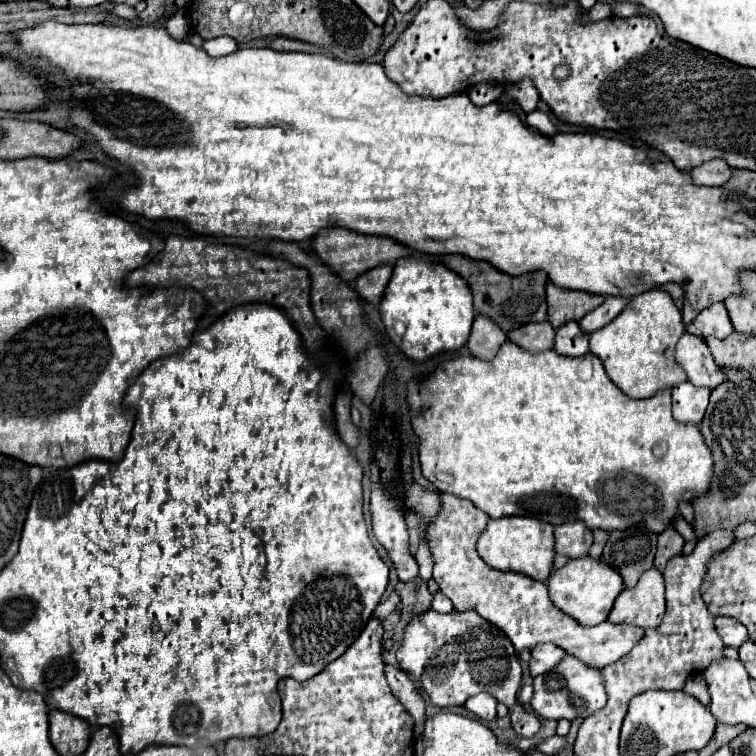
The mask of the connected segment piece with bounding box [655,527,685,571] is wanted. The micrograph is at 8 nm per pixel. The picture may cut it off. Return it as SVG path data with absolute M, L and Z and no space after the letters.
M673 527L665 529L665 531L659 535L659 539L657 539L655 567L657 567L659 571L663 571L663 569L665 569L665 565L667 565L667 561L669 561L671 557L675 557L675 555L679 555L679 553L681 553L683 545L685 545L685 541L681 539L681 535L679 535Z

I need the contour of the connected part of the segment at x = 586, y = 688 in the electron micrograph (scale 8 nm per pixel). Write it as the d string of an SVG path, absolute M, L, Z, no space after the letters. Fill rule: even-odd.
M567 655L563 663L553 667L553 671L547 671L543 675L537 675L533 679L533 699L531 707L537 715L543 719L575 719L575 717L589 717L597 709L601 709L607 703L605 689L601 685L601 675L597 669L585 667L579 659L573 659Z

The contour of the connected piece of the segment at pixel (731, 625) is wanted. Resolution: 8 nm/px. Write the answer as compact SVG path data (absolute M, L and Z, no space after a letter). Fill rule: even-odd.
M715 617L715 627L717 627L717 633L721 635L723 643L727 647L735 647L739 649L745 639L749 639L747 635L747 629L737 621L737 619L729 619L729 617Z

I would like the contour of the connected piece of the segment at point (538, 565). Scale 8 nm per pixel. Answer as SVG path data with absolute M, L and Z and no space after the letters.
M501 517L489 519L485 531L477 541L481 559L497 571L525 573L537 581L547 581L553 565L553 525L535 517Z

